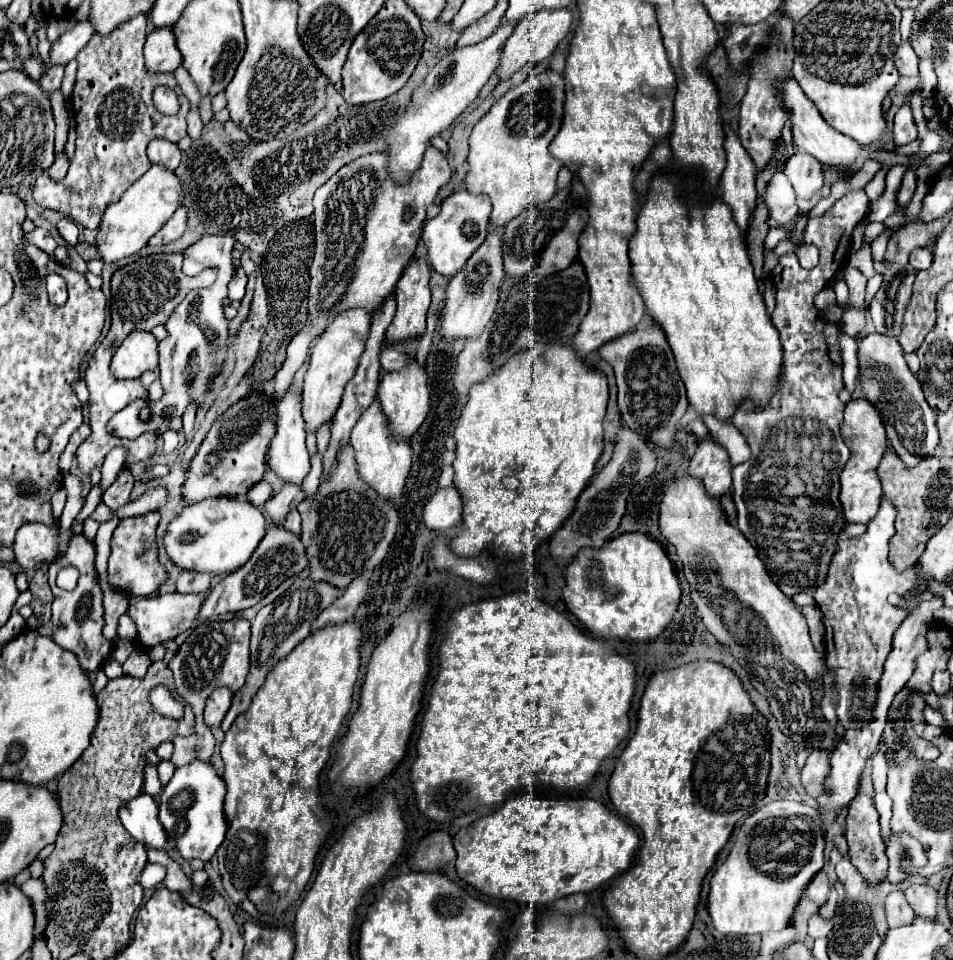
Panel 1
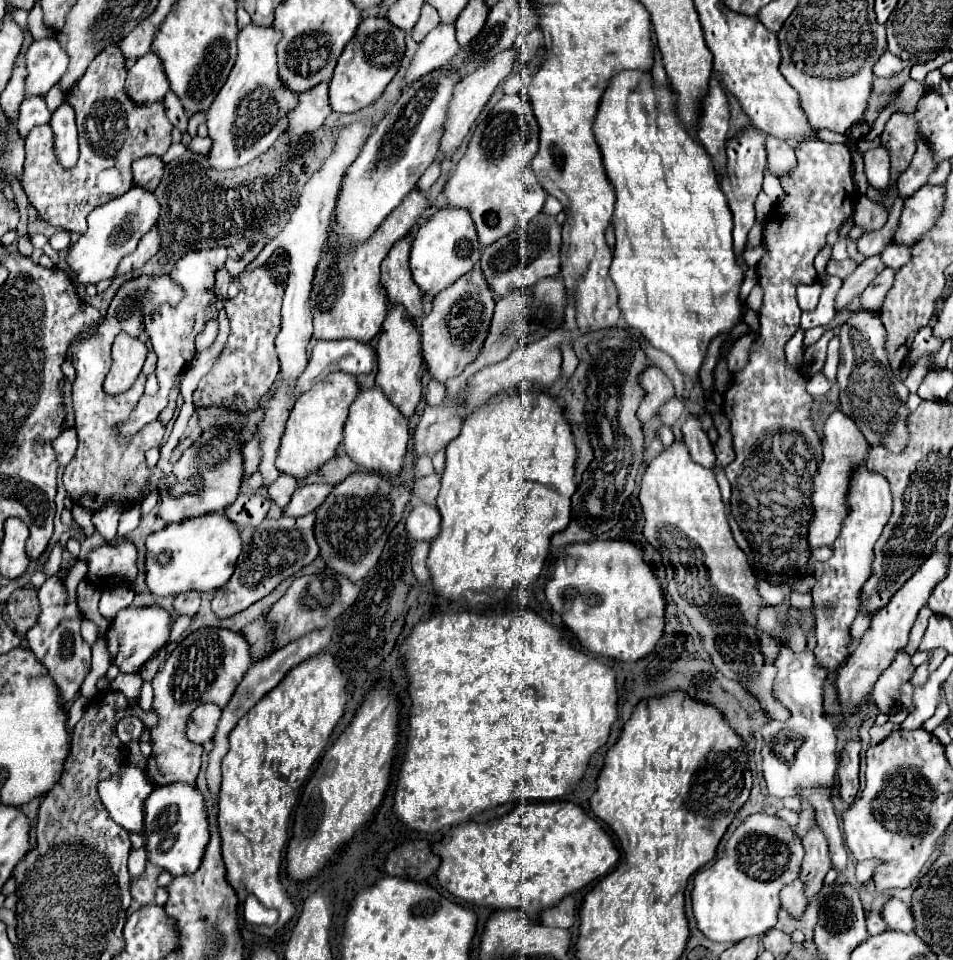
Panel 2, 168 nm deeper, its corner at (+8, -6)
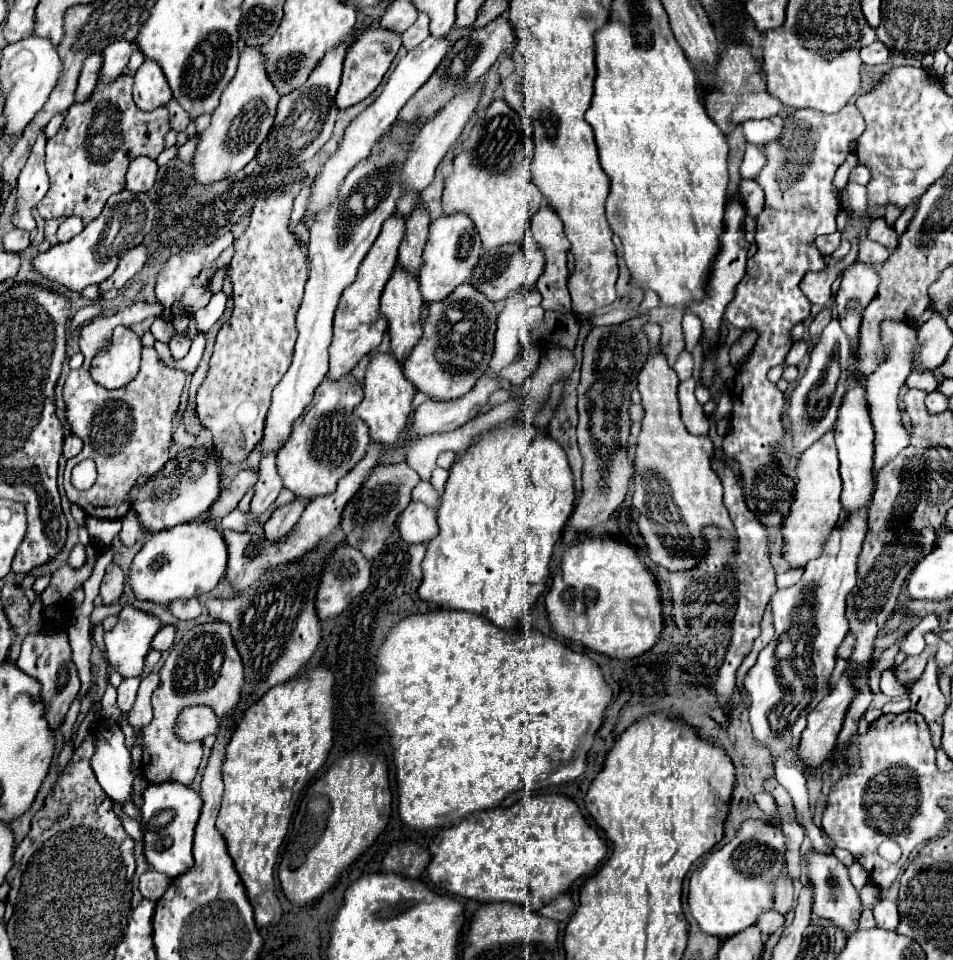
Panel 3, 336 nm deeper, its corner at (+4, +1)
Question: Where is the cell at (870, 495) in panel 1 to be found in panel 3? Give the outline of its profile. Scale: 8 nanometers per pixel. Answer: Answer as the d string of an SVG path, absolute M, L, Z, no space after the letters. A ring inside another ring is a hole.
M827 432L823 438L819 438L811 448L807 448L795 466L795 494L791 508L787 516L783 518L783 558L789 562L789 566L805 568L807 562L823 550L823 542L827 540L827 534L835 526L835 522L841 516L841 480L839 480L839 460L837 460L837 448L833 440L833 432Z

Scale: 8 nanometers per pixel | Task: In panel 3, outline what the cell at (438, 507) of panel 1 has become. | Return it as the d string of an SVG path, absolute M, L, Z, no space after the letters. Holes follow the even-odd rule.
M411 502L399 516L397 530L407 544L429 542L437 536L437 512L423 502Z

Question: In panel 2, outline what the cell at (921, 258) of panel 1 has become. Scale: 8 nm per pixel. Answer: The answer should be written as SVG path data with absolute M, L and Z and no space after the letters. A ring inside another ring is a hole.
M891 243L891 245L887 245L883 251L881 251L881 259L883 259L883 263L887 265L887 267L891 267L891 269L899 269L899 267L903 267L903 265L907 265L909 261L911 261L911 251L909 251L909 247L905 247L905 245L895 245L895 243Z

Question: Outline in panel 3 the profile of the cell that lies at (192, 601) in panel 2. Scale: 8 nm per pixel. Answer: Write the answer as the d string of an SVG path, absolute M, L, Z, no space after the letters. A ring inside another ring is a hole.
M177 600L177 602L171 602L167 608L171 610L173 616L177 616L181 620L197 618L201 614L201 606L197 600ZM193 612L195 612L195 616L193 616Z

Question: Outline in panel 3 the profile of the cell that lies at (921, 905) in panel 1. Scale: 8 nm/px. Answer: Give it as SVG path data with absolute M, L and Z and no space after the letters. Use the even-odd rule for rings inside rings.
M881 900L873 906L873 916L879 928L885 930L895 930L899 924L899 912L897 912L897 904L889 902L889 900Z

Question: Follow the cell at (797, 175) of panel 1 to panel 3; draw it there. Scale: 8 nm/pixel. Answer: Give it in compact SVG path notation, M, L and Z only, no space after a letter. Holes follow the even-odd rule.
M769 116L761 120L747 120L743 122L743 134L749 144L755 144L761 148L763 144L777 140L783 132L783 118L781 116Z

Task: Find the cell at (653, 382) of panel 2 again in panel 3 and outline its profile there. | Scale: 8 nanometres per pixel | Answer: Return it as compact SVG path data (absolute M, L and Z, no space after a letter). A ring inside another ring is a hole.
M685 312L683 316L683 332L685 332L685 342L687 342L687 350L691 352L695 348L695 344L701 338L701 320L693 314L693 312Z

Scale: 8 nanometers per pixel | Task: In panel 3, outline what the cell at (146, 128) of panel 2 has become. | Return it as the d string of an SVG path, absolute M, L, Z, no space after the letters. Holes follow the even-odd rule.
M119 76L111 84L97 82L95 92L91 98L83 104L73 104L65 112L65 122L59 130L59 134L46 143L45 168L51 180L51 188L45 194L45 198L37 204L37 212L41 218L51 220L51 218L69 218L69 216L79 216L83 222L95 220L103 206L107 204L109 196L121 192L125 188L125 174L137 156L149 156L157 158L163 148L165 148L165 134L169 132L169 112L165 106L153 110L153 112L143 112L135 106L133 102L133 78L131 76Z

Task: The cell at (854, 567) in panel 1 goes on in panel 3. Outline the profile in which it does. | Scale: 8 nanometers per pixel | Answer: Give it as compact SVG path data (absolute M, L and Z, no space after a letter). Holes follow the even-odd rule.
M855 382L855 386L849 388L841 400L839 418L835 424L835 444L839 450L841 478L843 478L841 504L845 512L861 508L873 494L873 428L867 410L869 408L865 402L865 388L861 382Z

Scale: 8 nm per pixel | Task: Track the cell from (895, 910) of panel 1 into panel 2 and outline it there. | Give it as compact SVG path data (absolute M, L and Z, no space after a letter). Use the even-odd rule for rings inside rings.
M881 911L869 913L869 917L867 917L867 927L869 927L869 935L877 935L877 933L887 931L887 923L883 923Z

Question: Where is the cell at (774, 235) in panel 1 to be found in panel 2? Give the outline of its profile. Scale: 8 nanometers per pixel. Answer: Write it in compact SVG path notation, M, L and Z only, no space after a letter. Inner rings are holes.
M623 71L607 87L593 129L595 129L595 137L597 137L601 153L603 153L603 163L605 163L607 175L615 187L615 193L617 193L617 203L615 203L615 213L613 213L617 243L615 243L615 257L613 257L609 275L617 287L619 311L623 313L627 325L631 329L635 329L639 335L643 335L651 347L661 349L677 363L677 369L685 379L689 379L693 385L699 385L699 371L701 371L701 365L707 357L711 341L715 337L719 337L723 331L729 331L731 327L737 327L741 323L739 291L743 285L743 263L739 263L739 257L733 251L733 237L731 237L733 217L731 217L727 199L719 187L719 181L715 177L713 163L711 163L709 155L705 153L703 145L697 143L697 139L691 133L687 133L685 127L679 123L679 119L675 115L675 99L671 97L669 87L657 87L651 79L651 75L645 75L639 71Z

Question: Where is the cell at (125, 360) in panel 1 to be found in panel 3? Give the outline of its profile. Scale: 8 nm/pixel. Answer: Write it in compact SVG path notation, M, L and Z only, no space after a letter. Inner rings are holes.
M117 326L109 344L101 348L91 362L91 378L107 390L127 386L139 372L141 338L125 326Z

